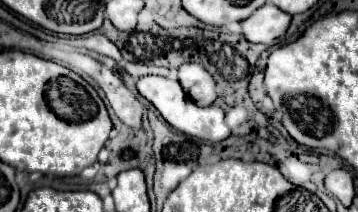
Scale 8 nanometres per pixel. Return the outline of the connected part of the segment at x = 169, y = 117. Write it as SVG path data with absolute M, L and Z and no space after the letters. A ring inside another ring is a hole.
M142 76L136 80L136 88L148 102L152 102L156 106L156 110L162 114L162 118L176 130L180 130L188 136L196 136L200 140L208 140L208 142L222 142L230 136L230 128L224 122L224 110L216 104L210 104L208 108L196 106L192 100L188 100L188 96L182 90L178 80L164 78L164 76Z

